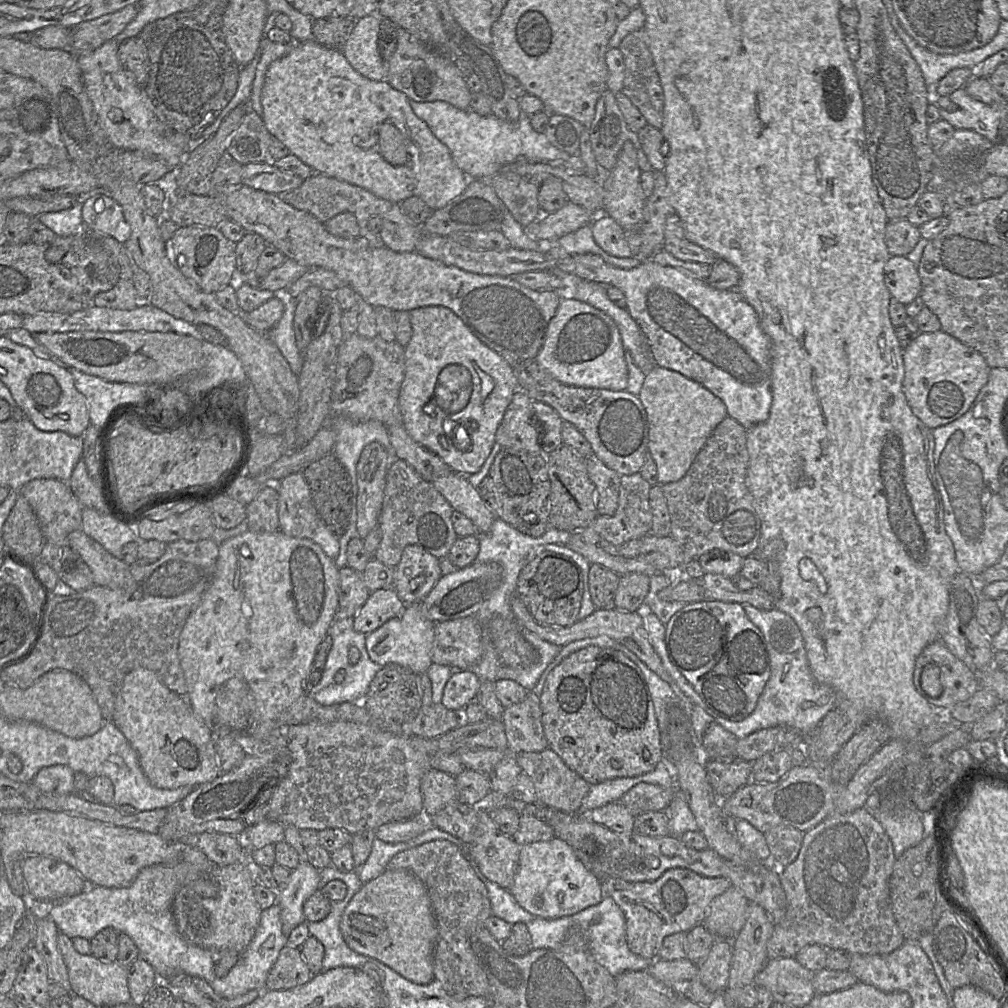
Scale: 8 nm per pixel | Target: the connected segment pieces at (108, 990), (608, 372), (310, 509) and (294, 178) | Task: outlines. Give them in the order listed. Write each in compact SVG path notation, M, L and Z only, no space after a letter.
M59 932L57 946L68 969L71 993L77 994L96 1006L114 1006L132 1002L128 988L127 968L117 961L104 962L92 954L77 952L72 939Z
M571 296L561 298L536 361L565 385L612 391L624 391L627 388L625 348L617 325L601 310Z
M302 471L286 476L277 486L279 493L278 521L280 531L291 537L310 539L318 544L329 558L335 560L339 554L339 540L329 531L318 514Z
M271 160L266 163L242 165L241 183L255 190L277 195L293 190L303 182L301 177L274 167Z

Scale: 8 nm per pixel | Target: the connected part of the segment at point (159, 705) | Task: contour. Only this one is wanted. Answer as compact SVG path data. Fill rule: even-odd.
M136 668L125 676L112 721L135 749L144 774L157 788L196 787L221 774L212 729L197 716L186 696L169 689L146 668Z

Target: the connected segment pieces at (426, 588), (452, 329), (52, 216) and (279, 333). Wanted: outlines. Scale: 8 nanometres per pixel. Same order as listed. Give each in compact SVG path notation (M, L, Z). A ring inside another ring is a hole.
M408 545L404 548L398 565L394 567L392 588L406 605L422 602L442 576L438 558L419 546Z
M447 307L412 309L409 317L412 336L405 347L405 376L398 398L402 425L414 441L439 456L453 472L467 477L481 469L496 442L496 431L513 395L519 389L515 369L474 336L461 318ZM458 427L465 427L468 431L468 449L455 446L454 437Z
M95 189L88 193L80 194L76 197L76 203L69 209L44 213L38 216L37 219L60 237L67 237L83 232L83 201L97 194L102 194L102 189Z
M284 297L283 315L269 332L269 337L288 362L292 372L298 376L303 366L303 356L296 345L295 333L293 330L296 305L295 298Z

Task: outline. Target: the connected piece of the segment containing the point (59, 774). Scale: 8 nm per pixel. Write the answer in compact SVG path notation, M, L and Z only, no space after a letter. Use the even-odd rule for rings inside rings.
M58 764L41 769L32 784L44 792L65 795L74 792L74 776L71 768Z

